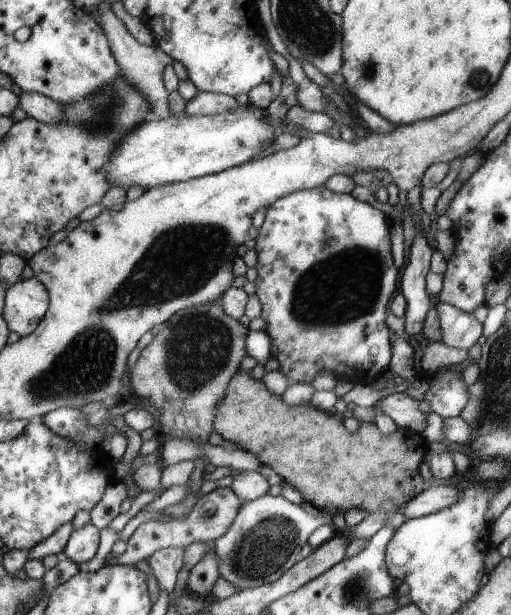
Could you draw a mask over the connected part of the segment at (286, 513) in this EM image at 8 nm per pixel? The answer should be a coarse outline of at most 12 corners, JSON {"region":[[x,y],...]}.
{"region":[[281,495],[246,501],[214,541],[238,591],[273,583],[328,521]]}

